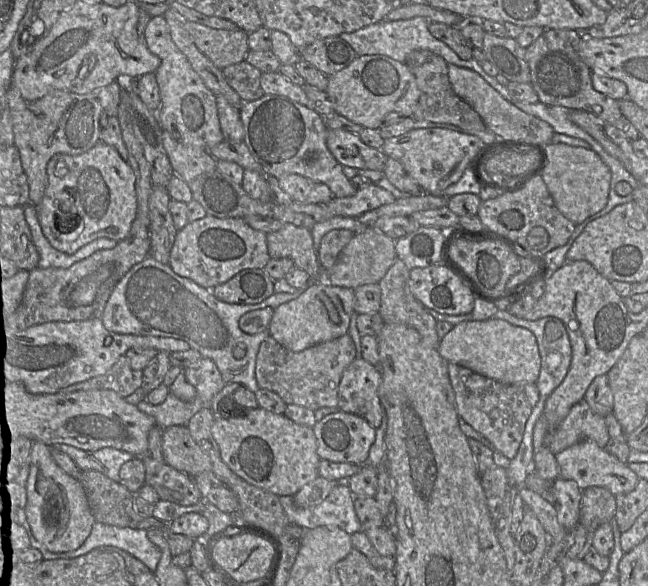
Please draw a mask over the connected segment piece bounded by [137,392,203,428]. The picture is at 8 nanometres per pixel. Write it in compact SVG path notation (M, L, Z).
M169 392L161 404L153 405L141 401L137 408L155 418L157 426L167 428L170 426L187 426L192 416L203 408L203 402L199 399L199 395L187 402Z

